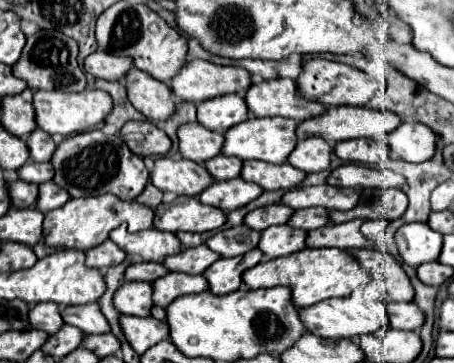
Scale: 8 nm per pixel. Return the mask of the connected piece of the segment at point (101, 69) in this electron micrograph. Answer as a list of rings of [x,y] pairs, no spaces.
[[[97,50],[83,60],[83,70],[103,80],[121,80],[129,68],[131,68],[131,58],[115,56],[103,50]]]

